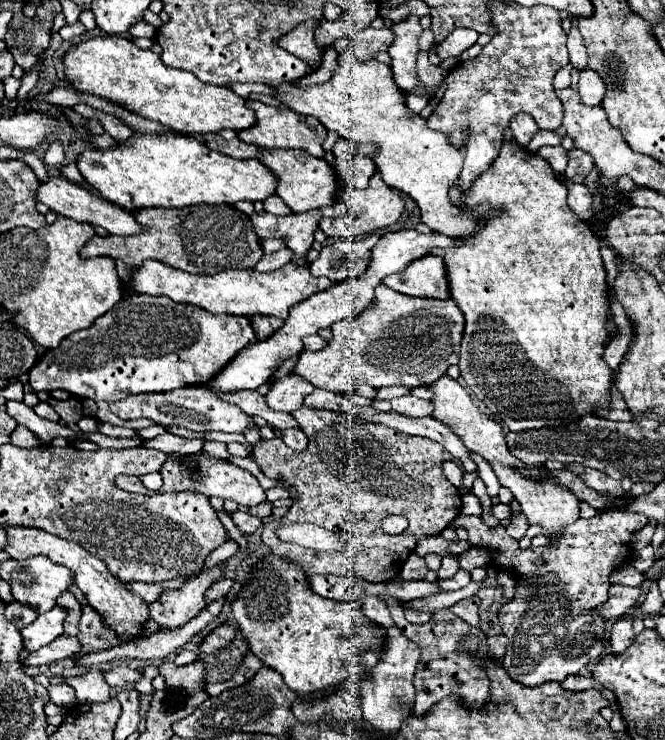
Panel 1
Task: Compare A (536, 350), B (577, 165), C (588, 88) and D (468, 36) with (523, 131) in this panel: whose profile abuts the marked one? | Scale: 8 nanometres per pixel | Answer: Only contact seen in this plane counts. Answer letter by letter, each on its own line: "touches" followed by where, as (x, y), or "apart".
A: touches (518, 145)
B: apart
C: apart
D: apart

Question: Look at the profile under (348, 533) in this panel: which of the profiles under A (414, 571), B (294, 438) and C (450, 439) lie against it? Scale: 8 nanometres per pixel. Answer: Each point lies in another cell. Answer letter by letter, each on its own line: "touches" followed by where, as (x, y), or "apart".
A: touches (403, 564)
B: touches (291, 448)
C: touches (410, 434)

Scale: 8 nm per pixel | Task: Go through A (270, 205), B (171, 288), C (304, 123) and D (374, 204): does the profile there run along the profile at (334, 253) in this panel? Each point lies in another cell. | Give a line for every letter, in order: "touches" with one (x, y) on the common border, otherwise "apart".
A: apart
B: touches (319, 276)
C: apart
D: touches (353, 238)

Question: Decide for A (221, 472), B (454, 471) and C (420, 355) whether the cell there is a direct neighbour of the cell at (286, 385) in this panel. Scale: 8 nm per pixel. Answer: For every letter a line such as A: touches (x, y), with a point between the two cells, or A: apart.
A: apart
B: apart
C: touches (304, 378)

